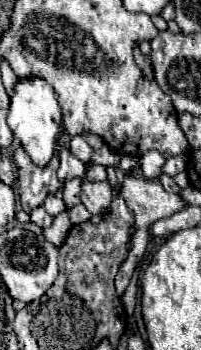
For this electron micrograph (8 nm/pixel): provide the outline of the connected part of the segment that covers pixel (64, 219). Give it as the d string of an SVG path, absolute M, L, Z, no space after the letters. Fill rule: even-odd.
M66 211L65 213L63 212L57 215L51 227L45 228L42 234L47 241L59 248L67 238L69 229L71 229L72 226L68 217L68 211Z

